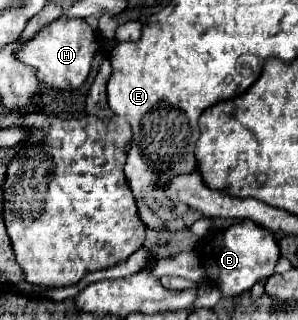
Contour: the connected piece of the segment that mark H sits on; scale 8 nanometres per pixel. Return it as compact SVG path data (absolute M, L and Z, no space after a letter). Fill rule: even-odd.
M57 18L45 28L41 28L31 40L21 42L17 56L21 62L29 64L37 78L55 88L79 88L91 70L93 56L97 52L95 32L89 28L85 18Z

